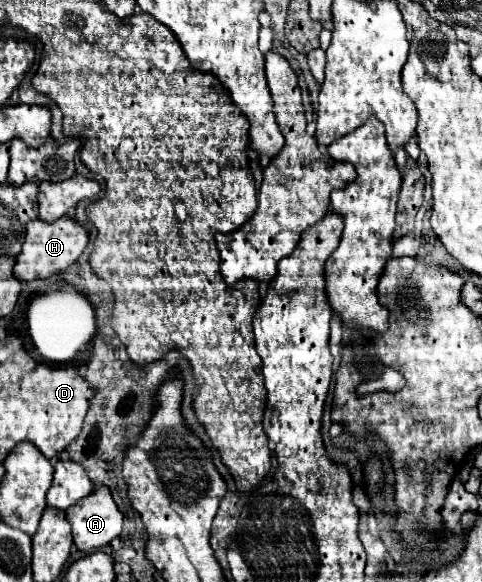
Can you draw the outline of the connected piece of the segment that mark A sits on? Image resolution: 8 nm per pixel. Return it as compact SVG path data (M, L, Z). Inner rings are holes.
M97 486L85 500L73 504L67 510L67 520L73 526L73 542L81 552L107 546L123 528L123 512L105 486Z

